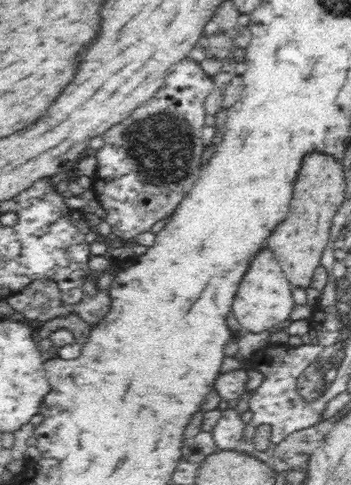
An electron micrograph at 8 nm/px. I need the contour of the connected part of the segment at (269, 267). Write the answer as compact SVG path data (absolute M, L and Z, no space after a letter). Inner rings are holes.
M260 252L258 260L252 264L246 280L240 286L238 294L242 298L236 298L234 306L232 306L232 312L234 312L236 320L244 326L243 332L258 334L258 332L264 332L271 326L280 325L281 322L288 320L292 308L295 306L292 299L292 288L293 285L284 278L284 272L280 270L274 254ZM266 294L268 294L268 298L266 298Z

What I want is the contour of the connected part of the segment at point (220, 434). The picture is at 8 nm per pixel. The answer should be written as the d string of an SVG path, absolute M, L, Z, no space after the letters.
M225 409L219 424L212 430L212 437L220 450L238 450L242 445L244 422L235 409Z

